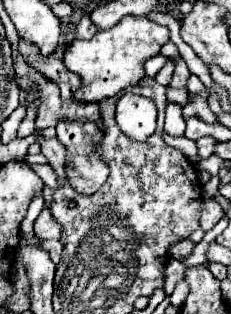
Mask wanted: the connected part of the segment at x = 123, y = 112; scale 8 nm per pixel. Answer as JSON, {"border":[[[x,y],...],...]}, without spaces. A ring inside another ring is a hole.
{"border":[[[125,93],[117,103],[116,122],[128,138],[144,142],[156,130],[156,105],[146,97]]]}

